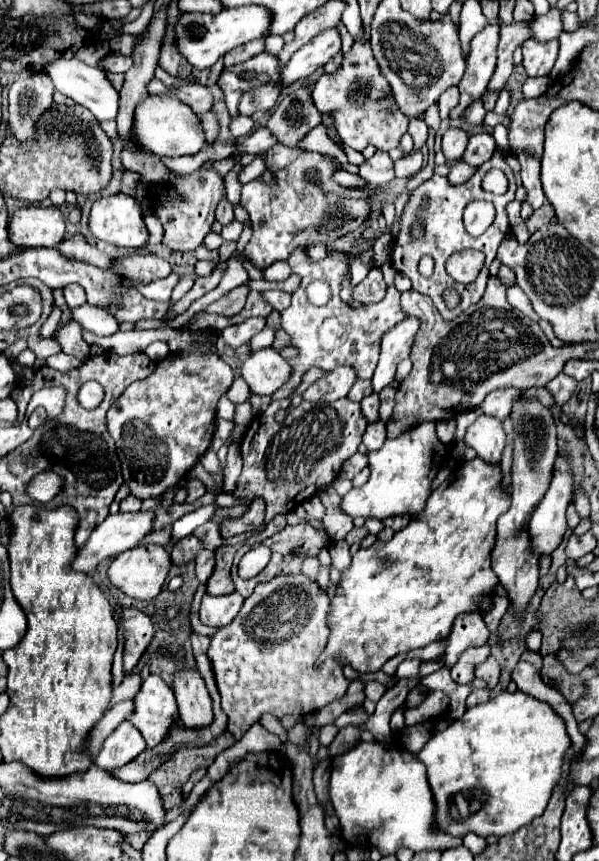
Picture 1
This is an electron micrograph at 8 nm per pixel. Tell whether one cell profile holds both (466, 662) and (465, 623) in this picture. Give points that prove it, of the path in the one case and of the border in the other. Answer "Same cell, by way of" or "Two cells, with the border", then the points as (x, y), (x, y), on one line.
Two cells, with the border (450, 669), (452, 669), (452, 666), (456, 664), (458, 658), (467, 649), (480, 647), (484, 644), (489, 643)

